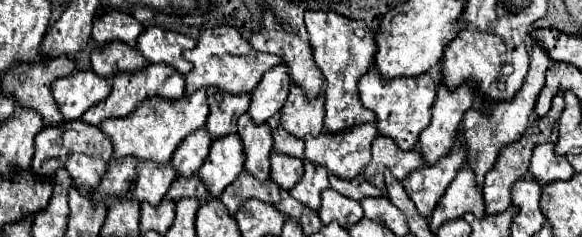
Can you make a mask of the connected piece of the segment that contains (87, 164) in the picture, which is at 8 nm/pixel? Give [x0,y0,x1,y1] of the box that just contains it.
[32,119,112,197]

